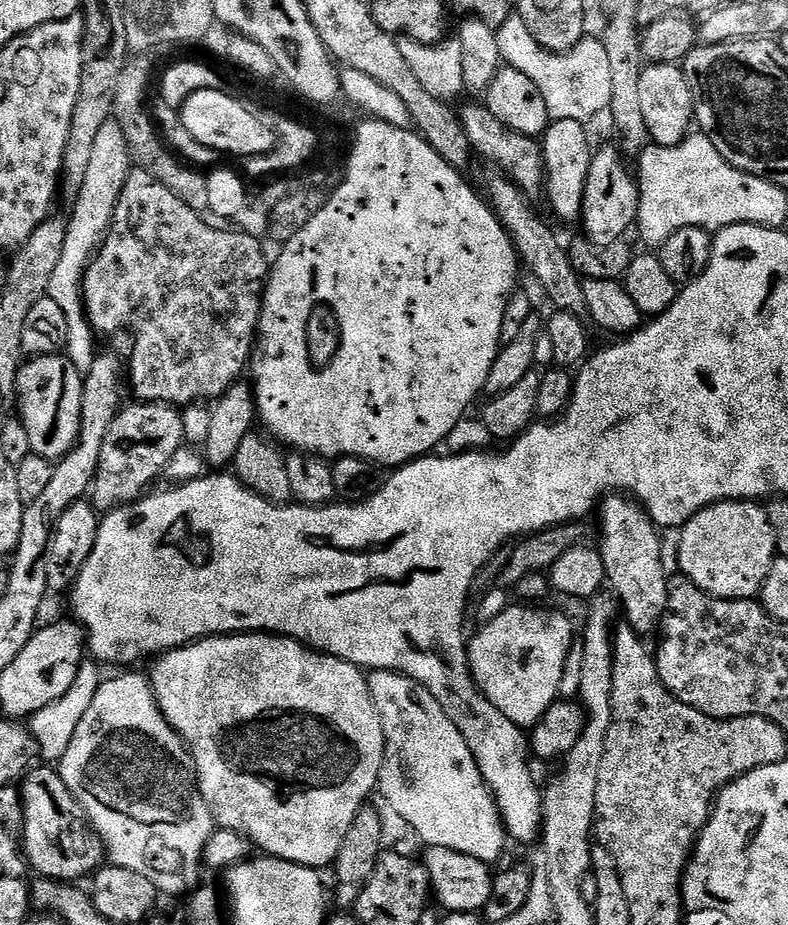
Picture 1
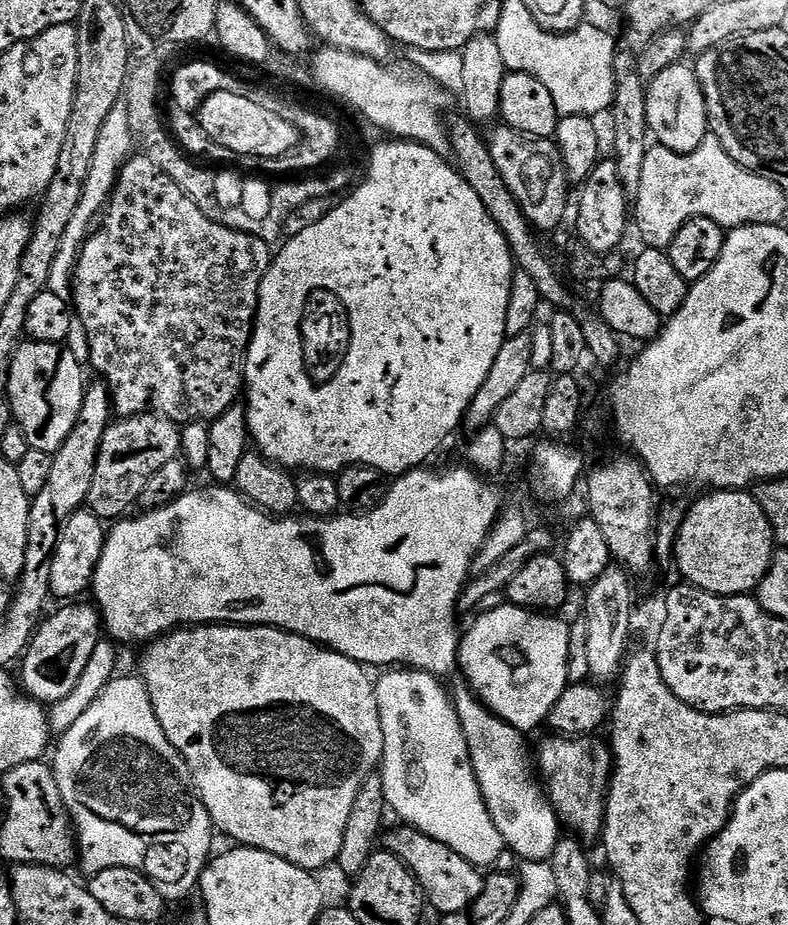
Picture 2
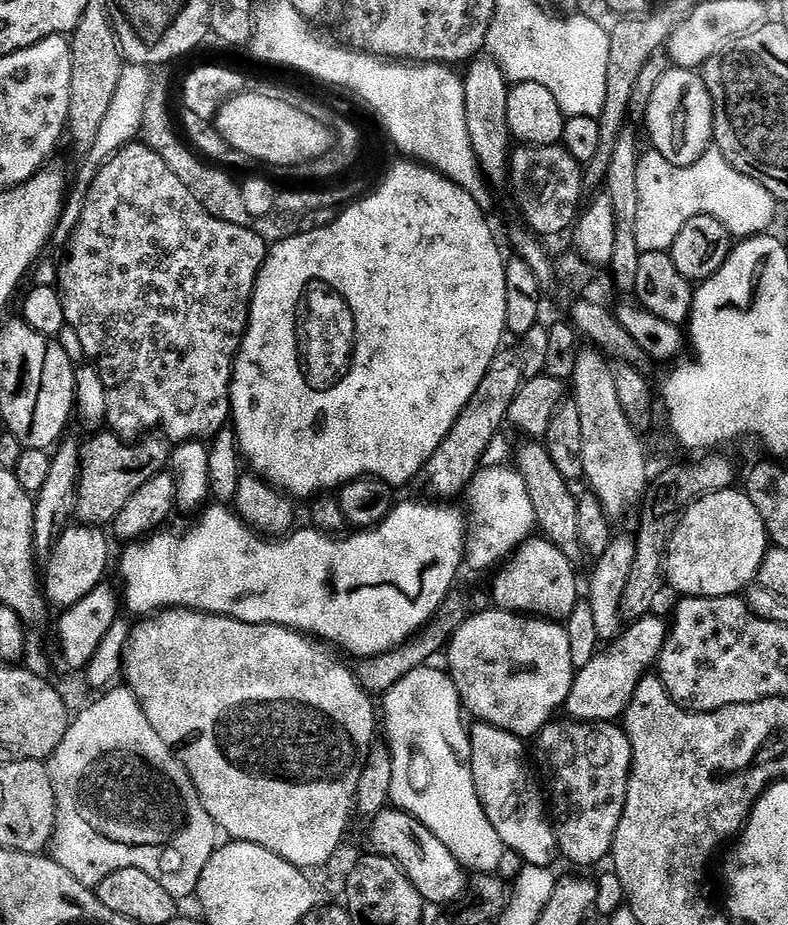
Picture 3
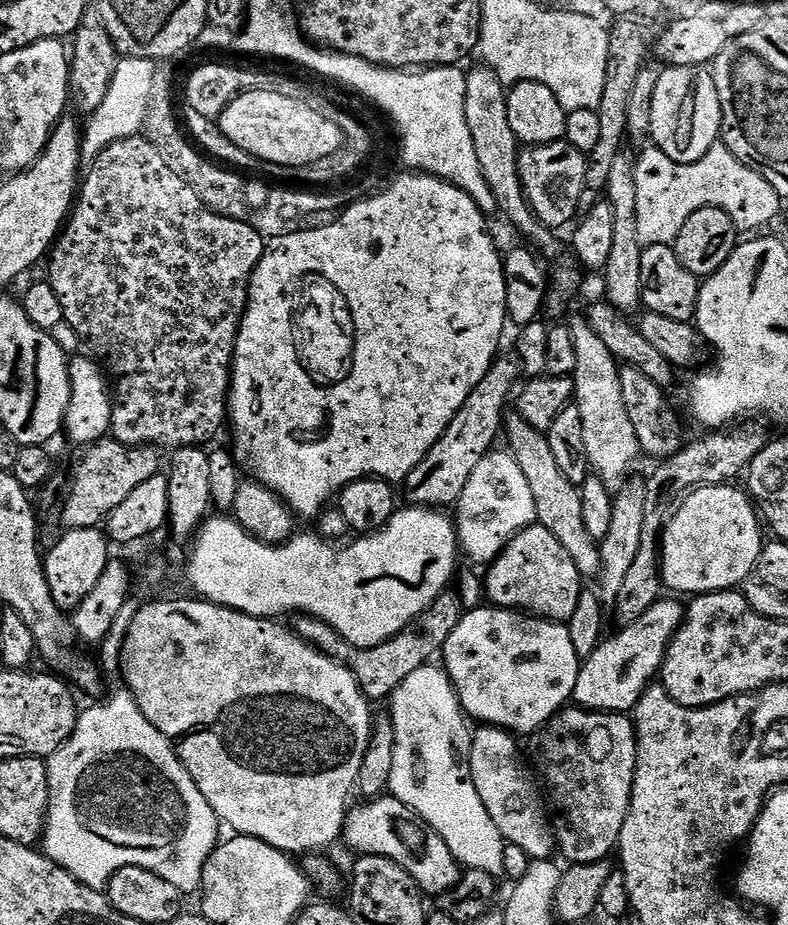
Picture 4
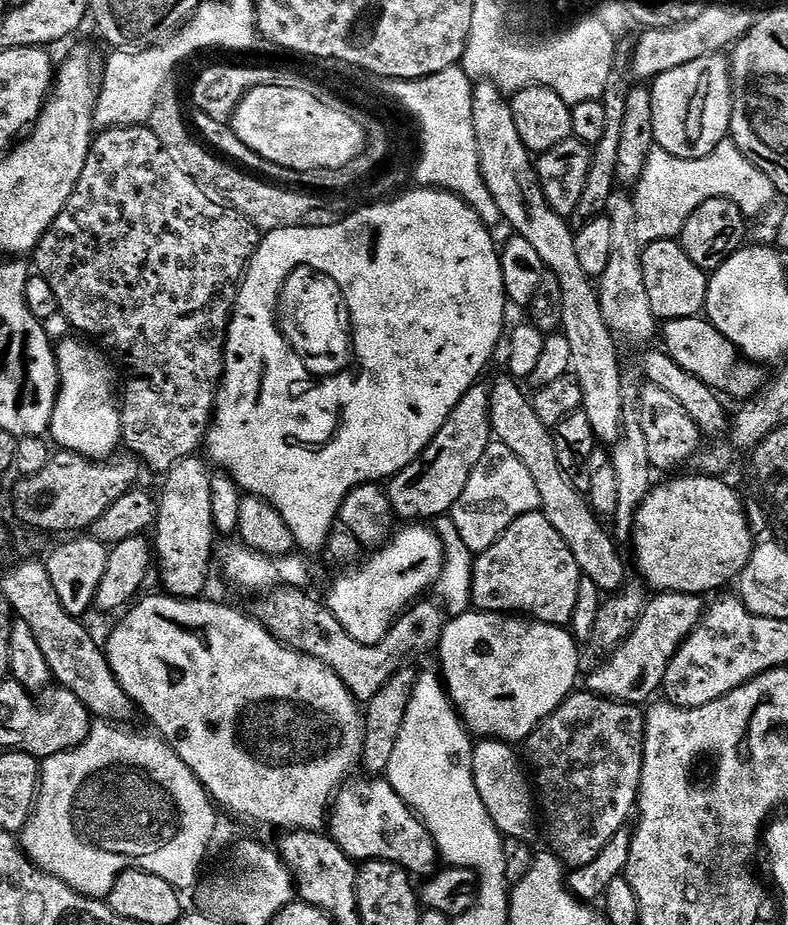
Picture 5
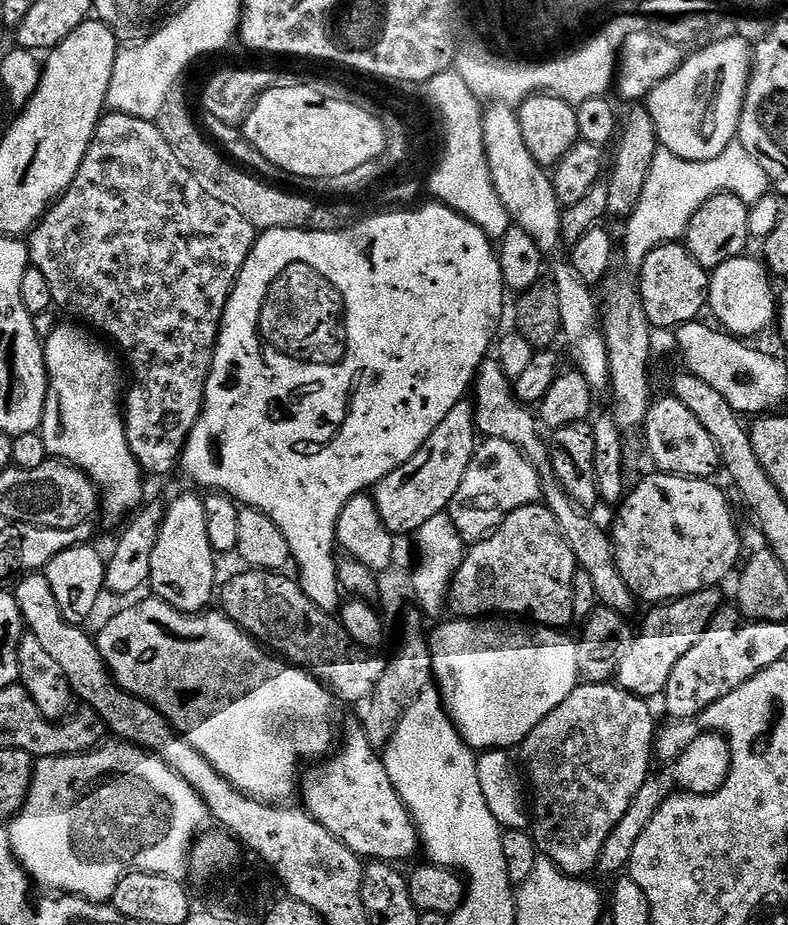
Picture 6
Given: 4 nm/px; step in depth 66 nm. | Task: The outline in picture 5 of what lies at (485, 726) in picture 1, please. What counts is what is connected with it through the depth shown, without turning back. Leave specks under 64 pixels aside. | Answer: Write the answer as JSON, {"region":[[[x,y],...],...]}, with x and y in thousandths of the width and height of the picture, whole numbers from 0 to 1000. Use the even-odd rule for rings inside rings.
{"region":[[[610,799],[599,811],[599,836],[602,850],[607,850],[607,863],[617,871],[617,880],[627,889],[636,905],[669,909],[670,903],[683,895],[683,869],[666,827],[655,823],[655,813],[648,803],[638,800]]]}

